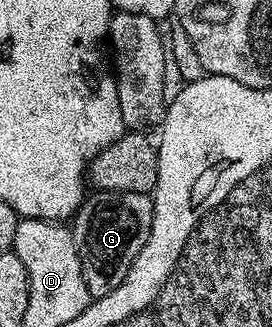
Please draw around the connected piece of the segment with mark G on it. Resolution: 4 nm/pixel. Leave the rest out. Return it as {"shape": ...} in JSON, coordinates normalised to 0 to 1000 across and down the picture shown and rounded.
{"shape":[[[349,587],[276,645],[276,755],[298,795],[298,832],[313,844],[313,881],[327,881],[338,914],[401,905],[401,893],[460,856],[489,795],[504,795],[518,758],[533,758],[533,734],[548,734],[566,633],[570,612],[555,593]]]}

